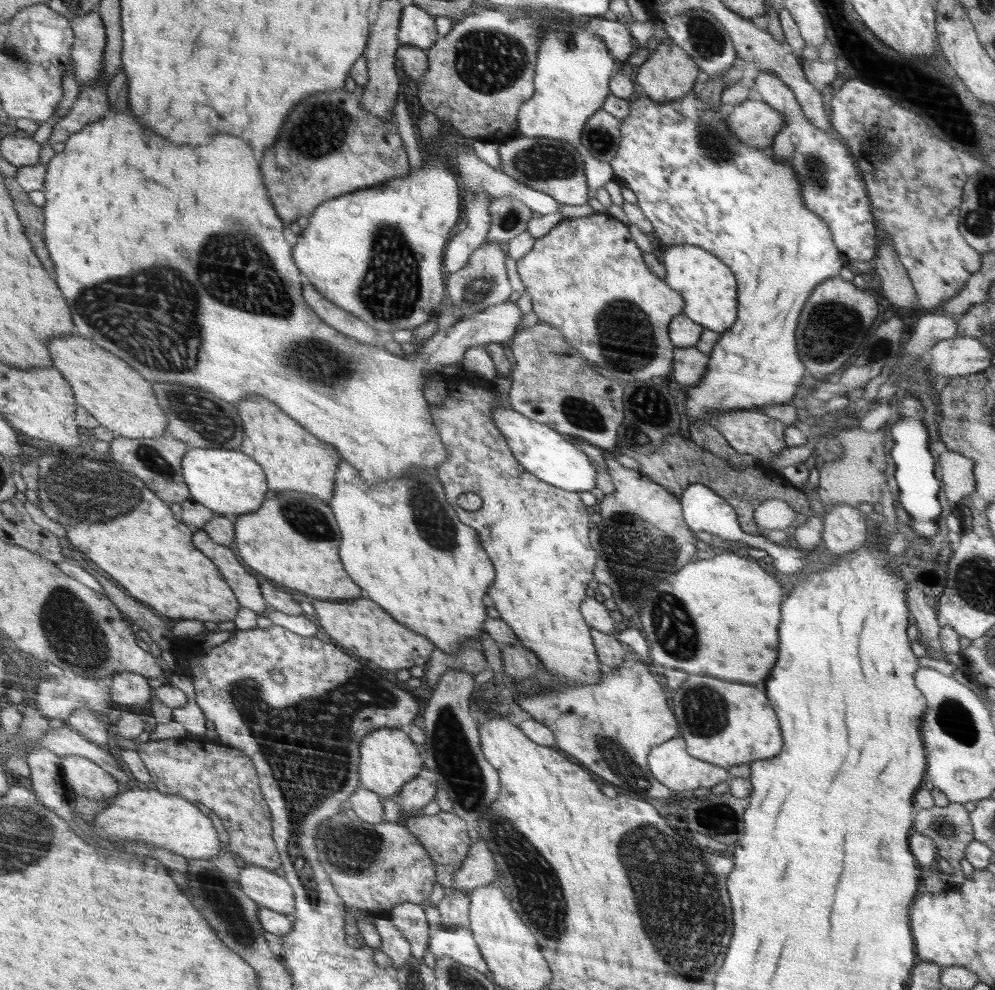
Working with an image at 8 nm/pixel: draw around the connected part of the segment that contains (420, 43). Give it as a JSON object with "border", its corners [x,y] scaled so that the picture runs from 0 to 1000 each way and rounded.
{"border":[[[418,5],[405,8],[400,32],[402,45],[432,49],[441,37],[437,17]]]}

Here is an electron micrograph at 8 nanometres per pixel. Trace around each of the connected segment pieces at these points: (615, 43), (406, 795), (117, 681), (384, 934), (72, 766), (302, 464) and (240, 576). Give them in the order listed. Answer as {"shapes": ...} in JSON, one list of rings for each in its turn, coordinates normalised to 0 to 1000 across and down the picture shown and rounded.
{"shapes":[[[[599,16],[592,18],[590,24],[585,27],[589,28],[591,32],[598,32],[601,36],[605,36],[611,51],[621,61],[629,62],[635,55],[637,46],[635,46],[634,32],[629,22]]],[[[424,785],[410,789],[399,802],[404,806],[404,815],[401,816],[402,822],[405,826],[417,823],[418,819],[436,808],[438,799],[437,792]]],[[[125,679],[111,687],[112,702],[118,712],[148,713],[157,701],[157,697],[151,693],[151,687],[141,679]]],[[[377,927],[376,935],[383,946],[381,960],[395,970],[395,977],[400,980],[409,973],[413,965],[412,953],[404,945],[404,942],[392,932],[392,928]]],[[[88,764],[63,765],[62,775],[66,793],[73,802],[83,802],[92,808],[114,808],[121,800],[121,789],[104,773],[98,772],[95,768],[90,768]]],[[[261,399],[247,401],[236,410],[245,433],[241,455],[260,467],[268,482],[268,493],[277,496],[297,496],[313,499],[322,505],[334,503],[336,485],[344,467],[341,455],[318,442],[296,422],[289,420],[277,406]]],[[[199,535],[196,539],[197,552],[213,564],[225,586],[232,591],[242,612],[260,620],[266,620],[269,615],[263,596],[259,592],[259,586],[245,576],[245,572],[237,564],[237,560],[233,556],[229,556],[229,553],[221,552],[220,547],[214,546],[209,541],[209,536]]]]}

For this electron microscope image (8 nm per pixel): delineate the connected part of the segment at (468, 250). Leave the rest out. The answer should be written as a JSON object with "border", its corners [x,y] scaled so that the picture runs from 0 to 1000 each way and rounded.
{"border":[[[486,193],[469,200],[466,218],[469,227],[465,233],[450,243],[450,251],[446,256],[446,271],[450,273],[450,277],[466,271],[470,267],[472,258],[489,244],[492,228],[489,214],[494,202],[496,200]]]}

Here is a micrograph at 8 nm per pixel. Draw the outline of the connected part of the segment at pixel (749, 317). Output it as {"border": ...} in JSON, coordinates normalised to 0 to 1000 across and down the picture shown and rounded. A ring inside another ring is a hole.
{"border":[[[692,94],[691,97],[686,97],[685,100],[676,101],[675,103],[657,102],[650,96],[641,98],[641,100],[638,98],[635,101],[631,117],[624,120],[624,142],[617,162],[613,164],[616,176],[628,184],[628,188],[639,196],[641,200],[640,207],[656,226],[656,234],[659,234],[658,238],[663,240],[665,246],[669,246],[671,249],[692,246],[711,252],[712,255],[719,257],[725,264],[728,264],[728,267],[731,267],[736,275],[740,275],[738,277],[741,285],[742,304],[740,325],[738,325],[734,333],[725,336],[724,343],[714,356],[712,376],[708,378],[707,386],[694,391],[686,390],[691,392],[691,396],[689,396],[689,401],[691,402],[688,404],[686,411],[684,411],[684,415],[691,419],[693,426],[706,425],[706,427],[710,428],[713,427],[712,421],[714,421],[714,417],[720,417],[720,415],[764,414],[767,411],[786,408],[790,404],[795,406],[800,399],[802,386],[808,380],[808,368],[802,362],[800,341],[798,341],[798,333],[802,329],[802,320],[818,291],[830,281],[836,281],[846,273],[846,258],[838,245],[834,227],[831,226],[827,219],[822,220],[820,218],[822,215],[816,214],[815,211],[810,209],[806,197],[807,186],[802,181],[802,175],[799,174],[798,169],[794,166],[788,166],[787,163],[782,163],[782,159],[778,159],[773,151],[758,149],[747,145],[747,142],[743,141],[739,134],[736,134],[738,130],[732,126],[732,119],[734,119],[734,109],[726,105],[723,109],[715,109],[715,105],[710,105],[707,101],[701,99],[698,94]]]}

